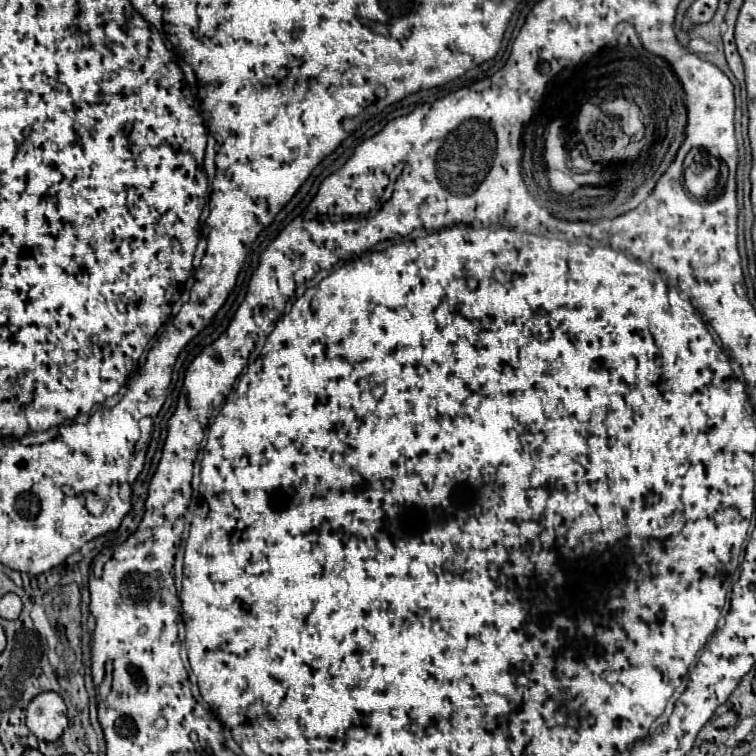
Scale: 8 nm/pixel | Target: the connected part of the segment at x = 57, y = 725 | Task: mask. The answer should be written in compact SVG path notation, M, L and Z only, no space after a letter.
M41 692L27 706L27 728L45 742L55 742L67 728L67 706L57 692Z

